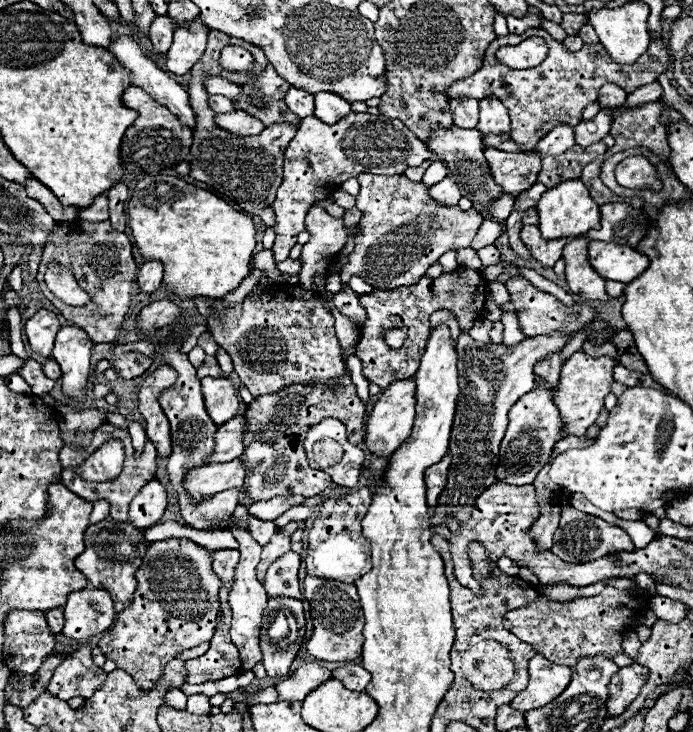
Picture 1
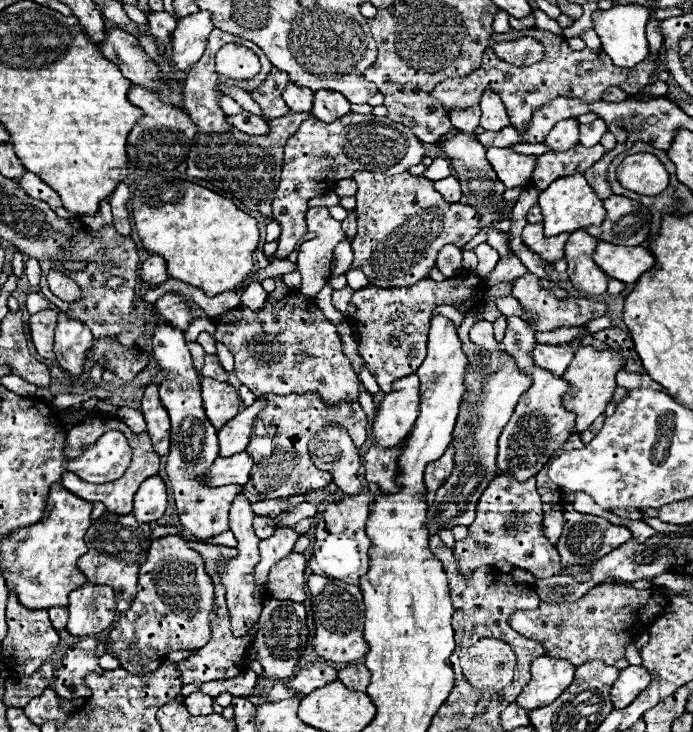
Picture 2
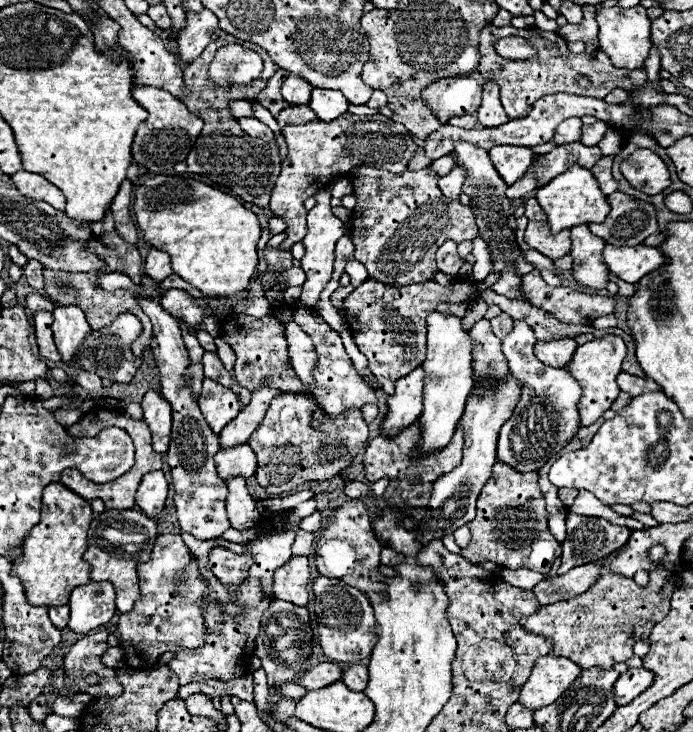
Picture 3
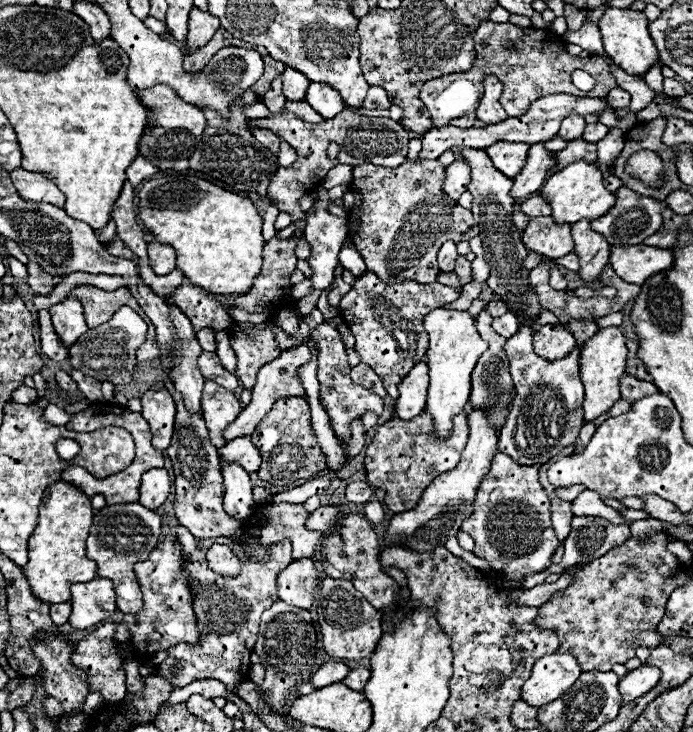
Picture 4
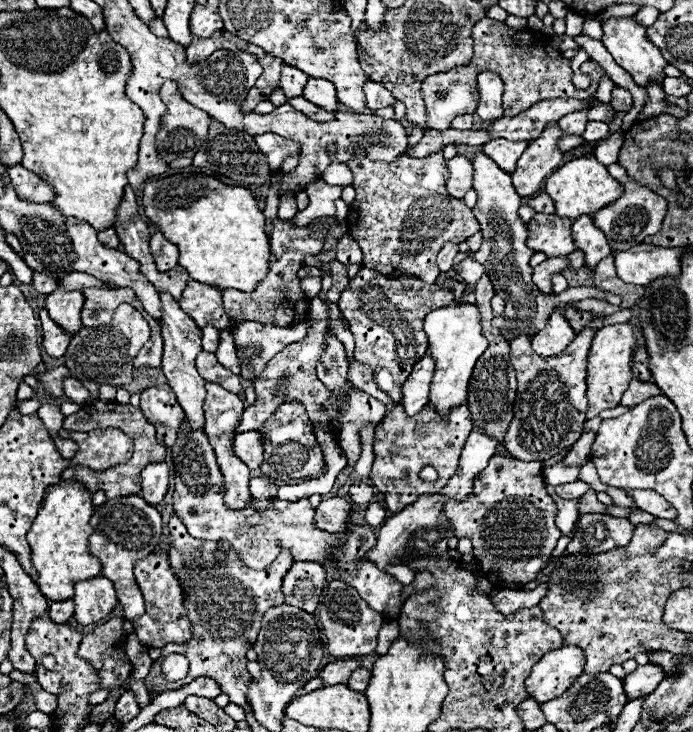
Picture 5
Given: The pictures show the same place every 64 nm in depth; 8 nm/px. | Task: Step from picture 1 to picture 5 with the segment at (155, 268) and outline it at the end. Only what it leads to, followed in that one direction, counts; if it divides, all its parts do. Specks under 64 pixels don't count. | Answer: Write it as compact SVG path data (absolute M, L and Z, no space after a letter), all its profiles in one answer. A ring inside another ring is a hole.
M160 232L152 234L150 238L150 250L152 250L152 256L156 260L156 268L160 272L168 272L176 266L176 260L178 260L178 248L174 244L170 244Z

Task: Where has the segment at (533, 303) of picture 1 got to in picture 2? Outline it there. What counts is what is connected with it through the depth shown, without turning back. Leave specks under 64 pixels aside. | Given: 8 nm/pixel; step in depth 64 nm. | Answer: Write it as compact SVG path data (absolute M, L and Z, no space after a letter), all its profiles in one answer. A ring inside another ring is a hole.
M534 274L520 276L512 282L512 296L522 304L522 310L526 312L526 322L532 332L550 332L558 328L584 326L590 320L606 314L606 306L592 300L542 300L542 288L538 286L538 278Z

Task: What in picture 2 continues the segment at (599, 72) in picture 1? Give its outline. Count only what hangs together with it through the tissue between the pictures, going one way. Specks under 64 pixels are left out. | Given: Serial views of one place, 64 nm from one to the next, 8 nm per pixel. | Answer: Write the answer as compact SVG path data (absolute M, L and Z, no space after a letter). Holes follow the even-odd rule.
M530 28L530 30L520 30L520 32L510 30L506 34L494 34L492 40L494 42L508 42L508 40L518 40L518 38L524 38L524 36L532 36L546 46L544 62L518 68L518 66L512 66L512 64L506 64L506 62L498 60L494 50L486 48L484 58L482 58L482 66L476 72L472 72L470 76L464 76L460 80L450 78L450 80L442 82L440 86L436 86L432 96L436 100L440 100L446 110L468 108L474 102L480 102L482 92L486 88L490 88L504 102L514 128L518 132L524 132L524 130L528 130L528 124L530 124L534 112L538 108L542 108L544 104L548 104L552 98L568 96L568 98L578 98L578 100L590 104L590 102L600 100L600 96L604 94L604 88L608 88L608 86L618 86L628 94L636 94L652 82L654 72L664 64L662 56L656 54L656 56L646 56L634 68L620 68L620 66L614 66L610 56L604 54L602 50L590 50L590 48L572 50L562 36L554 36L552 32L546 32L546 30L540 30L540 28Z

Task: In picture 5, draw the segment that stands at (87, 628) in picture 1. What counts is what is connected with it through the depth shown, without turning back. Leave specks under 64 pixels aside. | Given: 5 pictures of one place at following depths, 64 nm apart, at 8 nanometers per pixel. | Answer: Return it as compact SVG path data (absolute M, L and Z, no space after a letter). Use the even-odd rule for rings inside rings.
M96 576L88 582L78 582L74 586L74 620L80 626L94 624L106 618L114 610L116 602L114 584L108 578Z

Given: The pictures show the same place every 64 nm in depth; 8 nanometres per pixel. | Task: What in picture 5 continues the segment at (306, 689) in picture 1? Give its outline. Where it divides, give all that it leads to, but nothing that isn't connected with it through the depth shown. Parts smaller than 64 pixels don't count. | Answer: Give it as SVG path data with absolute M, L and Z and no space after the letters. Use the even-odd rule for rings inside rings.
M358 658L358 660L336 660L336 662L328 662L322 672L320 672L320 678L322 678L322 684L324 686L332 686L332 684L346 684L350 674L360 668L364 658Z

